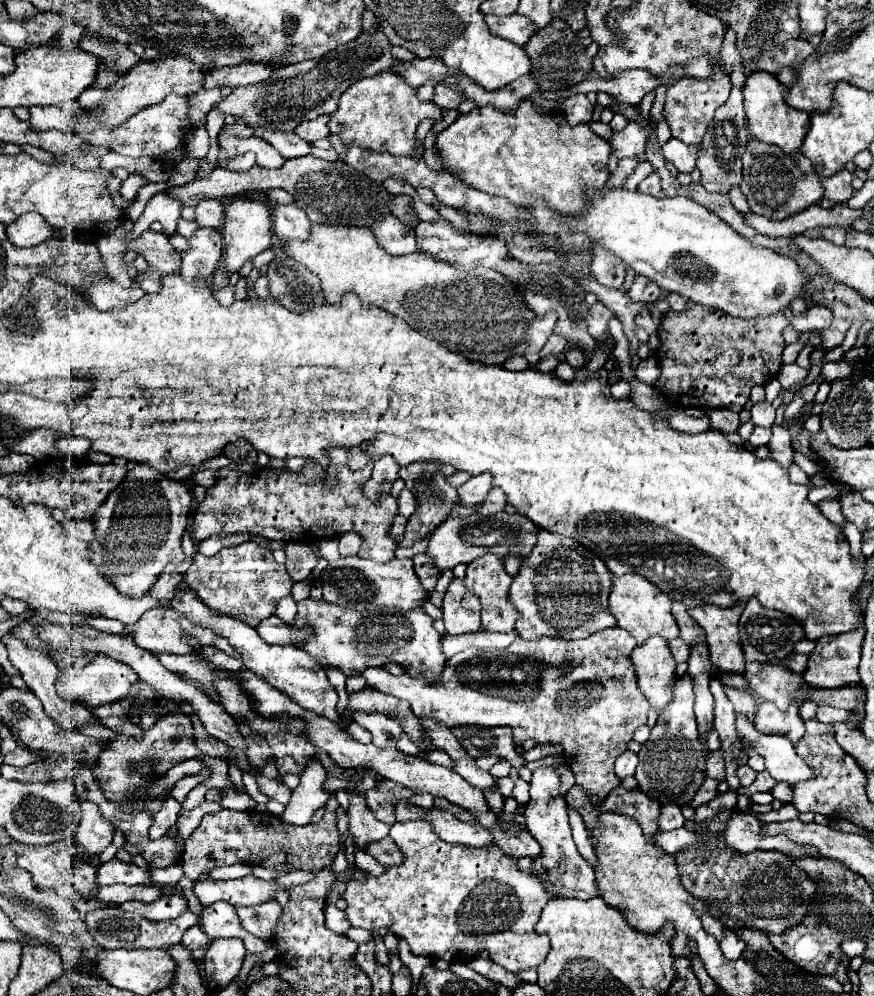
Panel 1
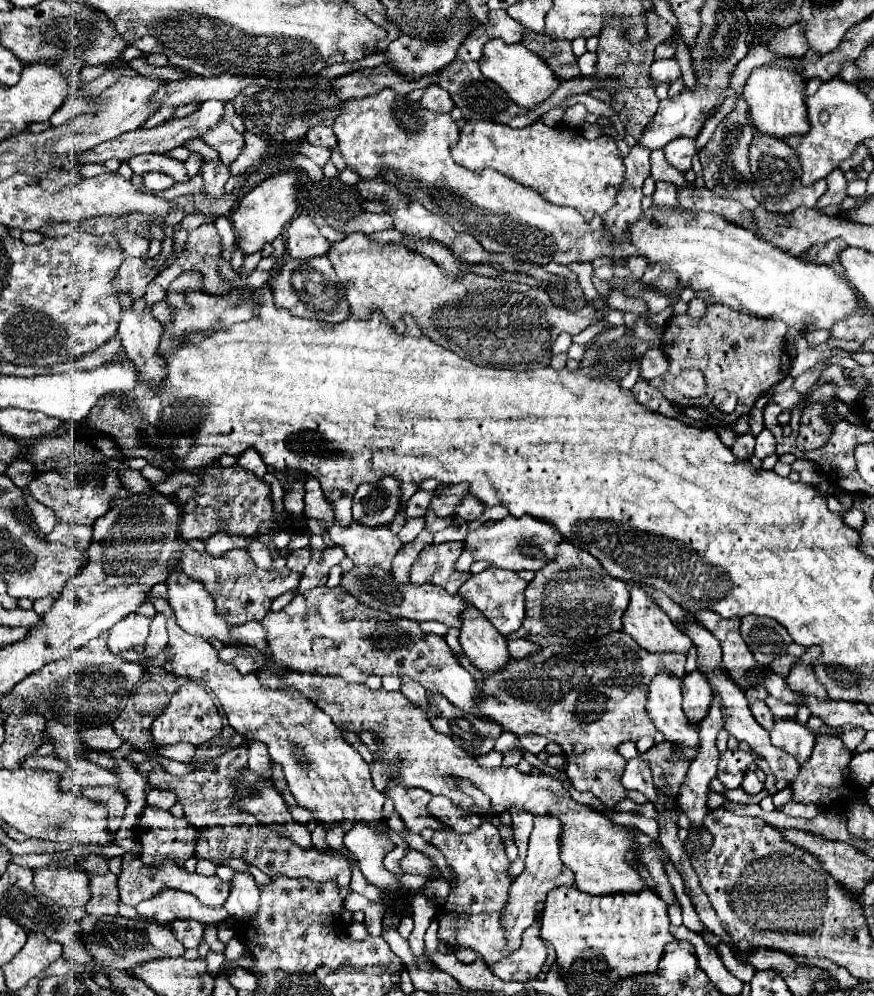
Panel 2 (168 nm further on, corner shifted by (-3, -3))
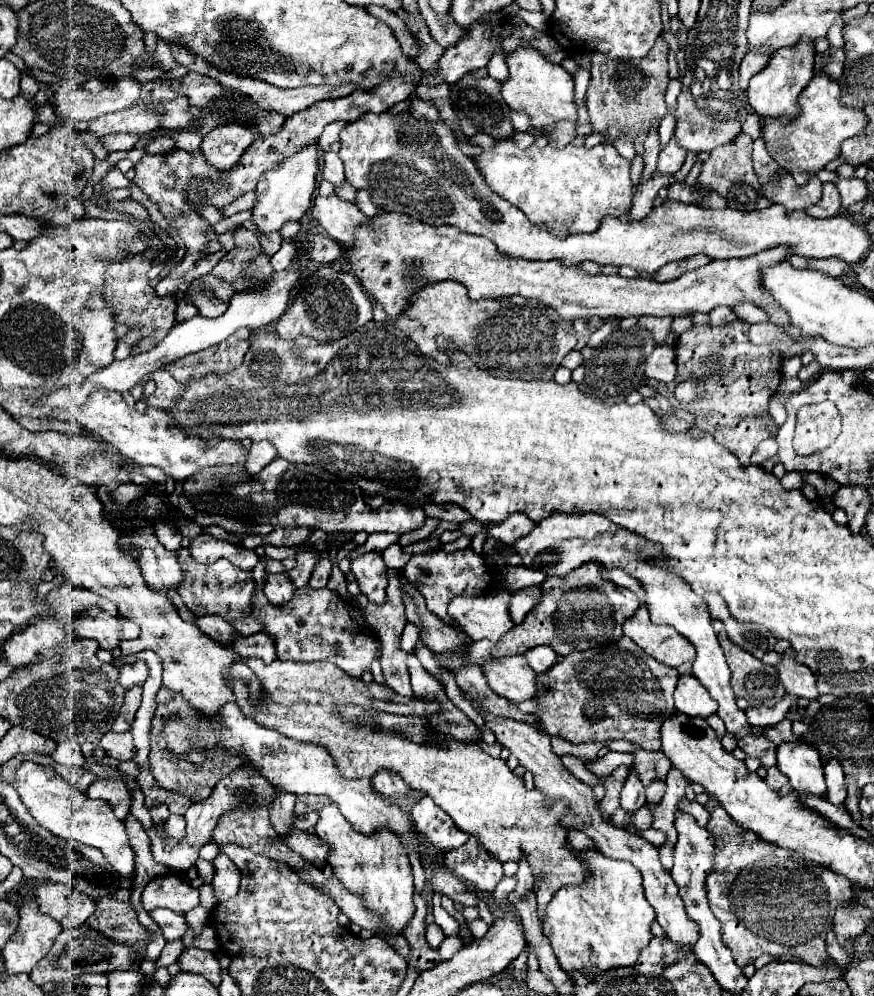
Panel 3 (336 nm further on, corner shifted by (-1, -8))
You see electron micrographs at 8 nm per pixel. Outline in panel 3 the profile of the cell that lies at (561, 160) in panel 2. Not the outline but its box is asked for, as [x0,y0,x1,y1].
[476,140,632,238]

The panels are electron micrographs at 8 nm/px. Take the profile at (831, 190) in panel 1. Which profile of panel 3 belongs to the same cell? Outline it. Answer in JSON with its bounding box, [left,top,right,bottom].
[806,182,842,218]

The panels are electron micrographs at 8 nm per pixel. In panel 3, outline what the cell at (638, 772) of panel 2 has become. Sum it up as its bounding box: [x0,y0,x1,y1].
[622,772,646,814]

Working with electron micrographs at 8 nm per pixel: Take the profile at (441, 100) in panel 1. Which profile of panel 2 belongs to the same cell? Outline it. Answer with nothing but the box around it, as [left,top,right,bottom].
[420,87,454,113]

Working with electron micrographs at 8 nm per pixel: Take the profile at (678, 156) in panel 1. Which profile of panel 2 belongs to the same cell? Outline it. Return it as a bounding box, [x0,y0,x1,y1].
[664,137,698,173]

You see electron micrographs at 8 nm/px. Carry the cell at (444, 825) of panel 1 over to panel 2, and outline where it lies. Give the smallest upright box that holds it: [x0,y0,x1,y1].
[386,783,452,833]

